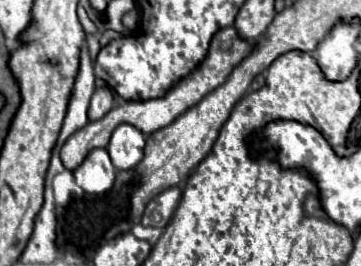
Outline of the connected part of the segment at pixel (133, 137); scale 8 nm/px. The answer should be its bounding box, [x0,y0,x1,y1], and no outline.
[107,125,145,169]

